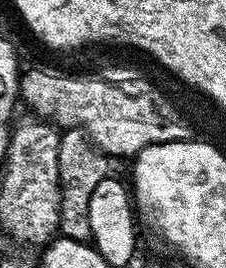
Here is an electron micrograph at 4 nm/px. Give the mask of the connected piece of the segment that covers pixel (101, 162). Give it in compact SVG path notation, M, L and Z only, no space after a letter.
M70 128L60 132L60 145L58 146L58 178L60 179L59 235L69 236L71 240L91 241L90 197L93 196L98 182L109 179L108 164L110 164L109 157L105 156L80 128Z

